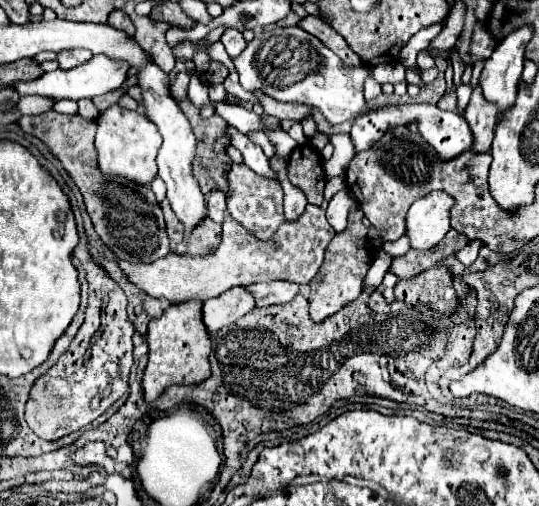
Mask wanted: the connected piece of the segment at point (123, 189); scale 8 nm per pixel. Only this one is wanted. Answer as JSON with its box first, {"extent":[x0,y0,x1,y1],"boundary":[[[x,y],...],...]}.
{"extent":[18,111,170,263],"boundary":[[[46,111],[42,115],[22,117],[18,123],[26,133],[38,135],[62,161],[64,169],[84,195],[86,211],[92,217],[96,233],[118,259],[142,263],[166,257],[170,253],[166,221],[152,189],[148,185],[130,185],[120,177],[114,179],[100,171],[98,153],[94,147],[96,121],[84,121],[80,115],[62,115],[56,111]]]}

